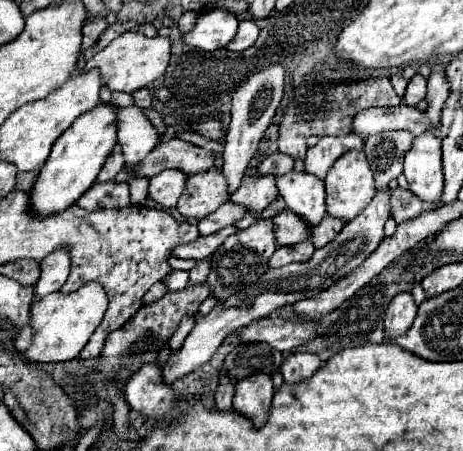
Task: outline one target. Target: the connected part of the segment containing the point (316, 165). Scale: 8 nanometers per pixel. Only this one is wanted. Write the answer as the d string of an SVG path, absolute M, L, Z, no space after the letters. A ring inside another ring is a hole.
M347 134L343 138L333 138L333 136L323 136L319 142L307 150L305 156L305 172L311 172L319 178L325 178L329 168L335 164L339 156L343 156L349 150L363 150L365 142L357 134Z

